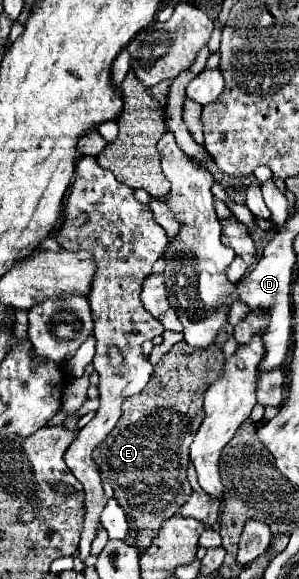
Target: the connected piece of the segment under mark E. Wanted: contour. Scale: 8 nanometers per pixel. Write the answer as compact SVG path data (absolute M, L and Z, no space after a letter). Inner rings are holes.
M223 327L207 351L195 351L195 347L189 347L183 341L175 343L153 367L151 383L147 383L139 395L123 401L119 423L95 449L99 473L111 483L117 503L127 511L131 525L137 531L139 555L151 545L161 521L175 515L183 505L183 499L187 501L191 495L191 485L187 481L189 445L203 421L203 393L223 371L225 357L221 345L231 335L233 327ZM171 411L181 415L171 415Z

